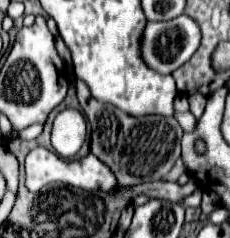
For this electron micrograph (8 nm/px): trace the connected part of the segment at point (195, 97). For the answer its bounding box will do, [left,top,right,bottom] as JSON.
[189,94,207,118]

